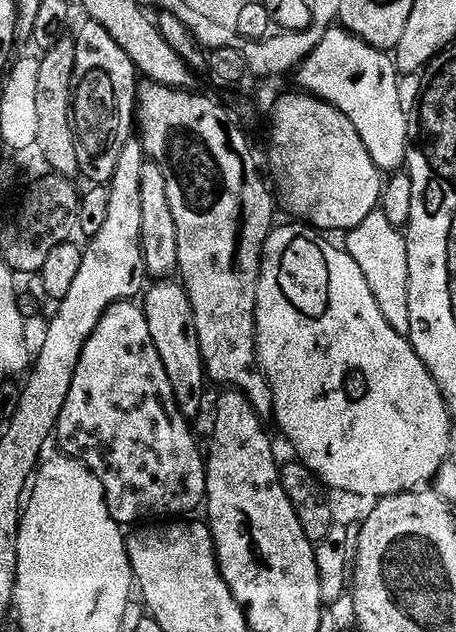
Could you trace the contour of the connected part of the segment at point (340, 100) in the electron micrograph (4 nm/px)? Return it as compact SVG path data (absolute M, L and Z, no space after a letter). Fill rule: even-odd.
M332 25L321 37L321 41L311 50L310 55L297 68L299 83L304 92L323 99L333 105L349 121L353 121L353 129L361 133L361 141L365 141L365 149L369 149L369 157L373 157L373 165L379 167L380 172L402 172L407 162L409 144L407 138L412 138L413 127L407 124L407 111L403 108L403 95L399 92L401 76L395 68L395 60L386 51L378 51L365 40L357 38L350 31L339 25Z

